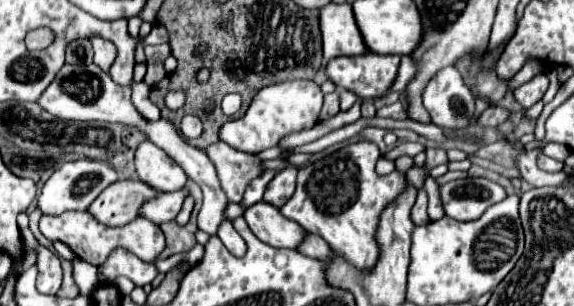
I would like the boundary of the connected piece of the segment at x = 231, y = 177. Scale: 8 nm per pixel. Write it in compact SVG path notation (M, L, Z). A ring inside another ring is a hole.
M222 141L206 147L204 151L214 163L222 191L232 203L240 203L248 183L266 171L256 155L236 151L234 147Z

